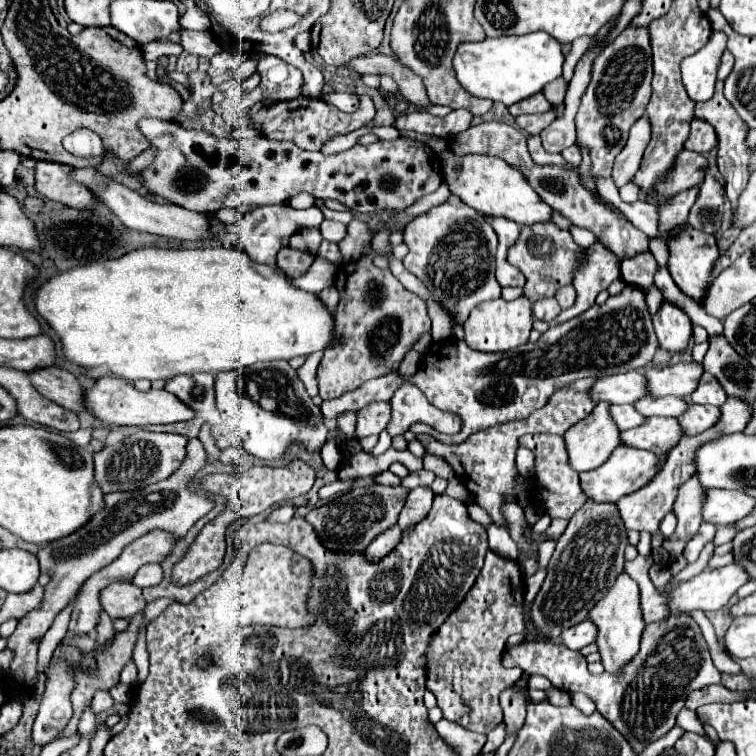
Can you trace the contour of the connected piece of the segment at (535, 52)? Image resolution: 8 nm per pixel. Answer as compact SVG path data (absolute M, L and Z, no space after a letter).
M532 32L524 36L486 38L484 42L460 44L454 56L454 68L460 84L476 98L490 98L506 106L516 104L528 96L544 92L544 86L562 76L564 52L562 44L546 32Z

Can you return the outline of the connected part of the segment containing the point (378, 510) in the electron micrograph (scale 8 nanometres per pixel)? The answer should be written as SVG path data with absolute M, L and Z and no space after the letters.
M364 486L356 488L356 492L338 496L328 504L314 508L306 514L306 520L316 530L320 542L332 552L344 554L364 554L368 544L384 530L392 528L398 520L398 514L406 502L408 488L404 486Z

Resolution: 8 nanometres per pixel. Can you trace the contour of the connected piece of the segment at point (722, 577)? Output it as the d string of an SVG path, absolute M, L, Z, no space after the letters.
M730 564L718 570L704 570L692 580L680 584L676 590L666 586L664 594L670 594L670 610L678 614L680 610L720 610L728 604L732 594L750 580L750 574L738 566Z

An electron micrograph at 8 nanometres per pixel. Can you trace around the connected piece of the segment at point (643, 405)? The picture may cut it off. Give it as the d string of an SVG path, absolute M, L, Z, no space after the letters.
M646 396L644 400L638 400L634 406L644 416L672 416L672 418L678 418L688 410L688 402L682 400L682 398L676 398L676 396L662 396L662 398Z

